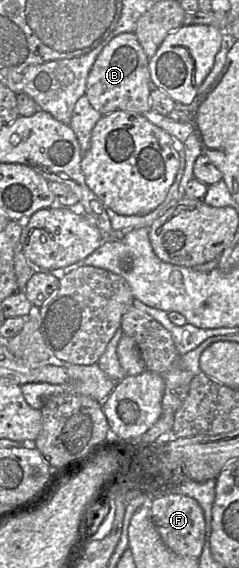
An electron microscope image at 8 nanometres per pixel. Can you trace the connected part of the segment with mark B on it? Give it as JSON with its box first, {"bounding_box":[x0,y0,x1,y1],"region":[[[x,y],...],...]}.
{"bounding_box":[85,33,155,115],"region":[[[122,33],[110,40],[96,58],[87,78],[85,95],[91,106],[102,115],[115,111],[144,114],[151,110],[150,93],[155,87],[151,86],[149,59],[134,33]]]}

